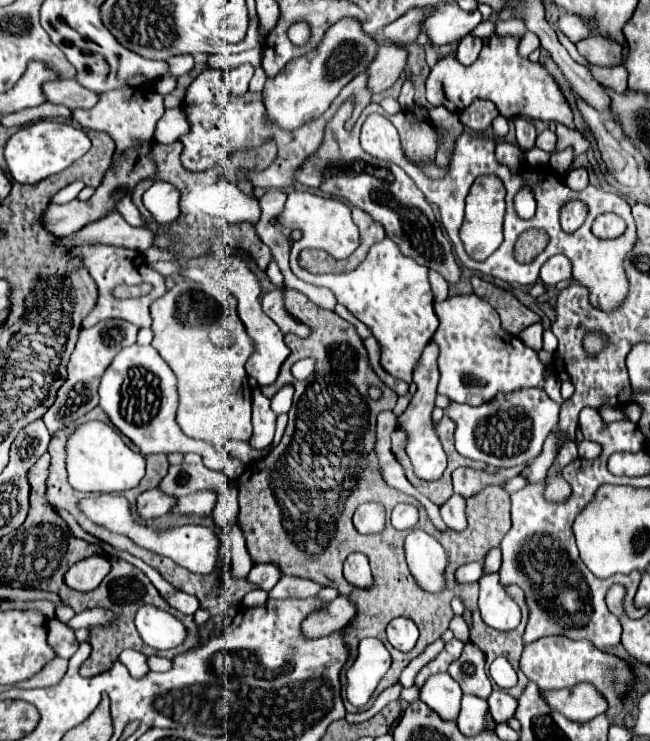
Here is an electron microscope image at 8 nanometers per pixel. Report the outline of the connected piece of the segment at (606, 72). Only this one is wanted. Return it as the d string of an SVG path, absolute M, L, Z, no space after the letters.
M590 65L588 67L592 77L606 85L606 87L612 87L614 91L626 91L626 83L628 83L628 71L626 67L622 65L614 65L614 67L598 67L598 65Z

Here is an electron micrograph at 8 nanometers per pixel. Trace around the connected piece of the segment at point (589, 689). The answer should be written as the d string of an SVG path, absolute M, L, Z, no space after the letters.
M576 685L574 689L540 691L544 701L570 721L590 721L606 711L606 699L592 685Z

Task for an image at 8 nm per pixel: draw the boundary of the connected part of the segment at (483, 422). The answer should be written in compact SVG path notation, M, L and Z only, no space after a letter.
M518 389L518 393L500 393L486 405L470 407L450 403L446 413L456 421L456 449L464 457L484 461L492 467L516 467L532 461L558 425L560 405L554 403L544 389Z

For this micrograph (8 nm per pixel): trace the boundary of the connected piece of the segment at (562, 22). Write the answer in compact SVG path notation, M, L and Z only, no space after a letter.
M562 13L560 19L558 19L558 27L572 43L580 41L582 37L592 35L588 25L582 19L578 19L578 15L574 15L574 13Z

